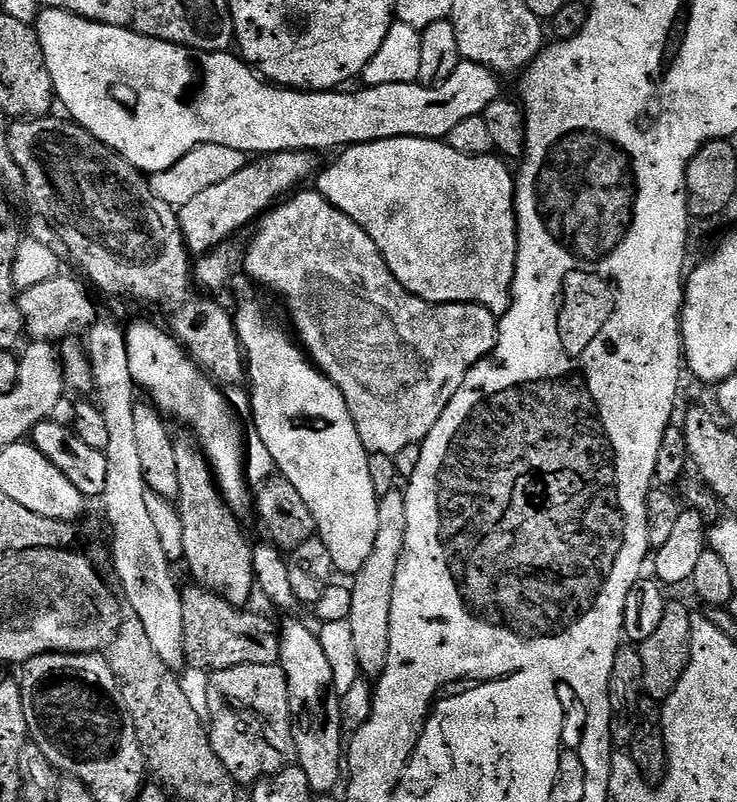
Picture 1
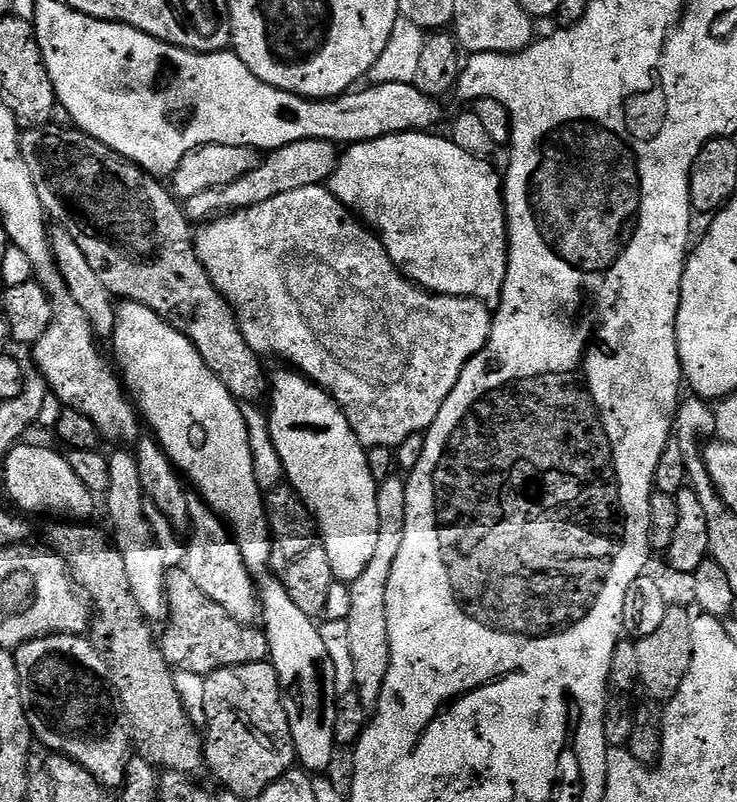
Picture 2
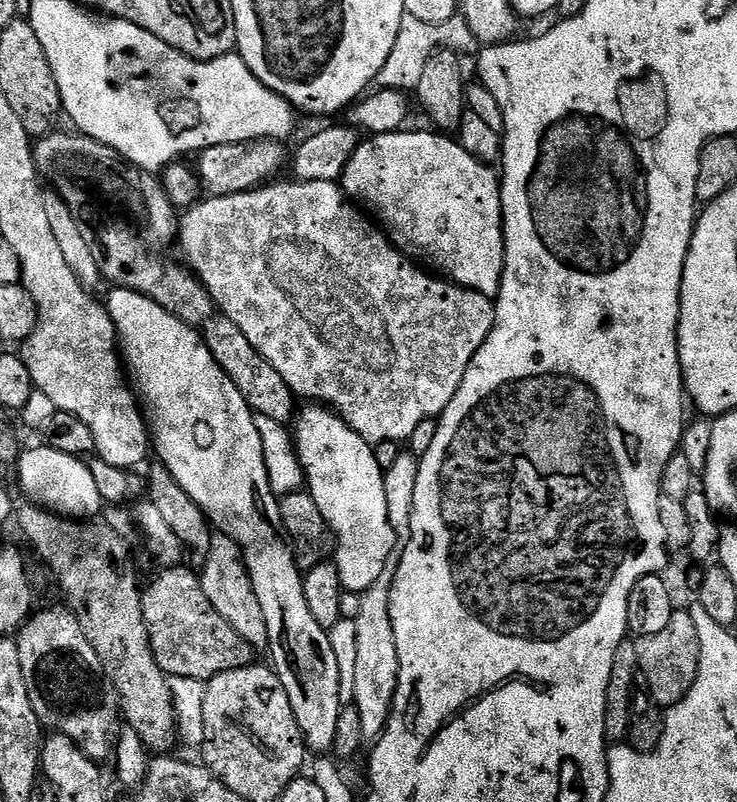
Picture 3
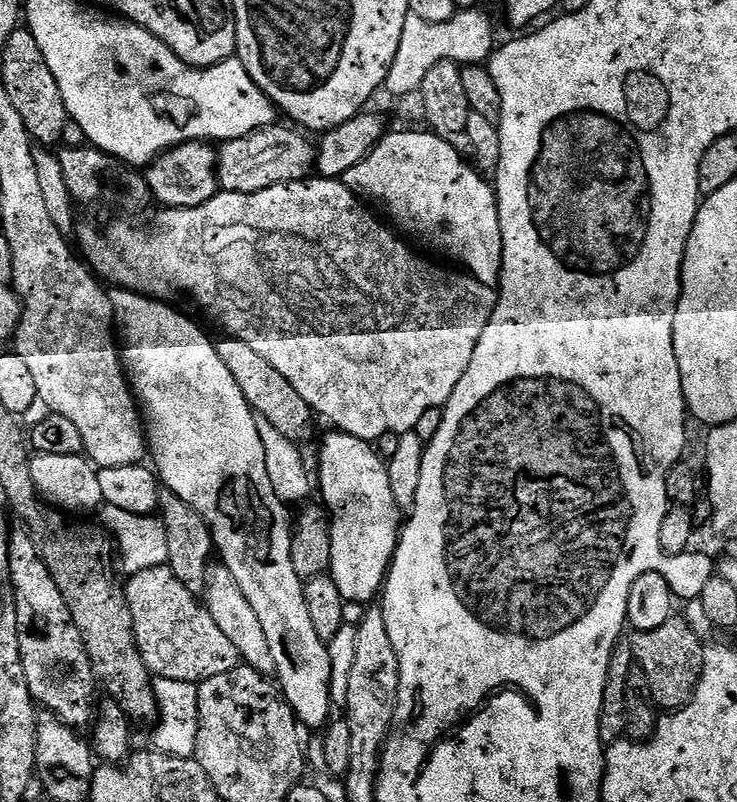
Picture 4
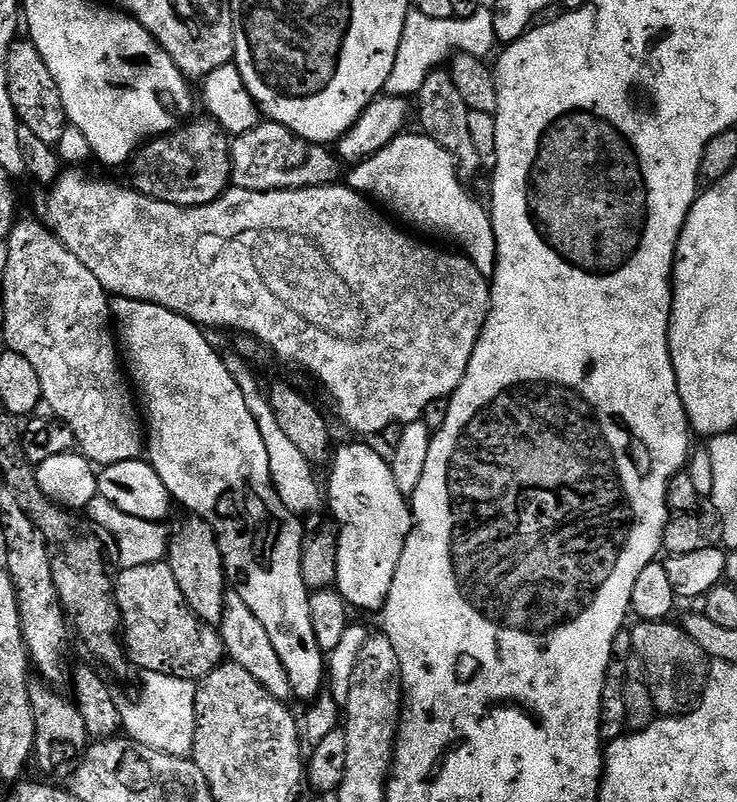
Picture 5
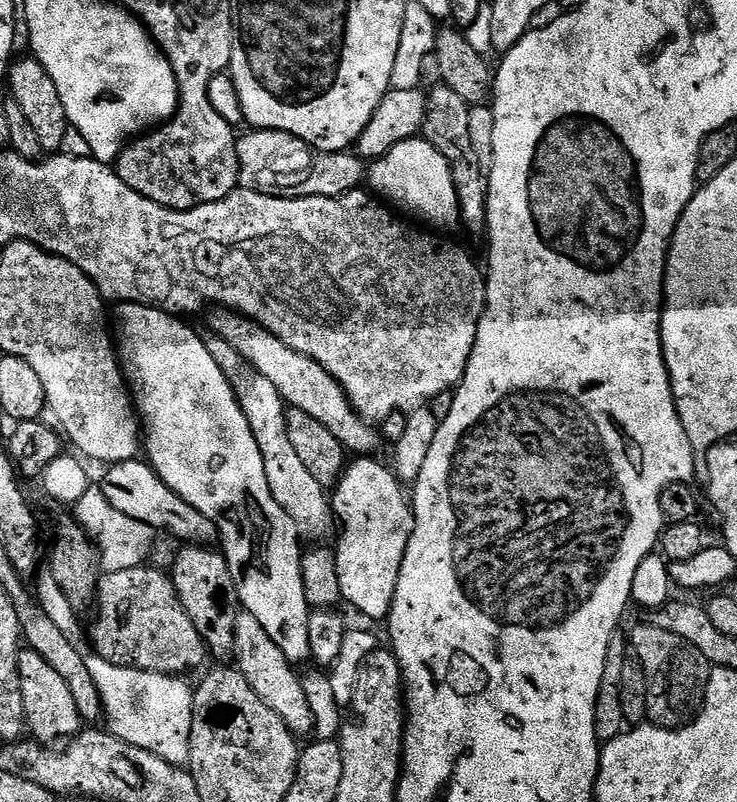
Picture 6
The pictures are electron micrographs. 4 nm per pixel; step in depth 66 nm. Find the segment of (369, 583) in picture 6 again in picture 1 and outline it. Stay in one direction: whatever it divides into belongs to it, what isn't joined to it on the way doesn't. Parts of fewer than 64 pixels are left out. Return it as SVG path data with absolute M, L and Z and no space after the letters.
M244 282L240 288L240 305L234 308L236 333L240 345L244 347L246 380L247 383L252 383L252 420L256 423L255 435L260 436L270 450L279 475L288 480L290 486L294 486L294 490L302 494L302 502L310 506L310 514L314 514L319 538L326 542L326 550L330 550L333 569L337 573L358 573L362 566L366 566L378 538L380 497L374 490L374 482L370 482L370 453L362 446L362 438L358 438L358 430L346 406L342 390L338 390L338 386L334 386L334 382L330 382L330 378L326 378L309 361L303 347L291 335L288 337L284 333L283 326L274 317L264 313L264 304L255 290L257 291L251 283Z

